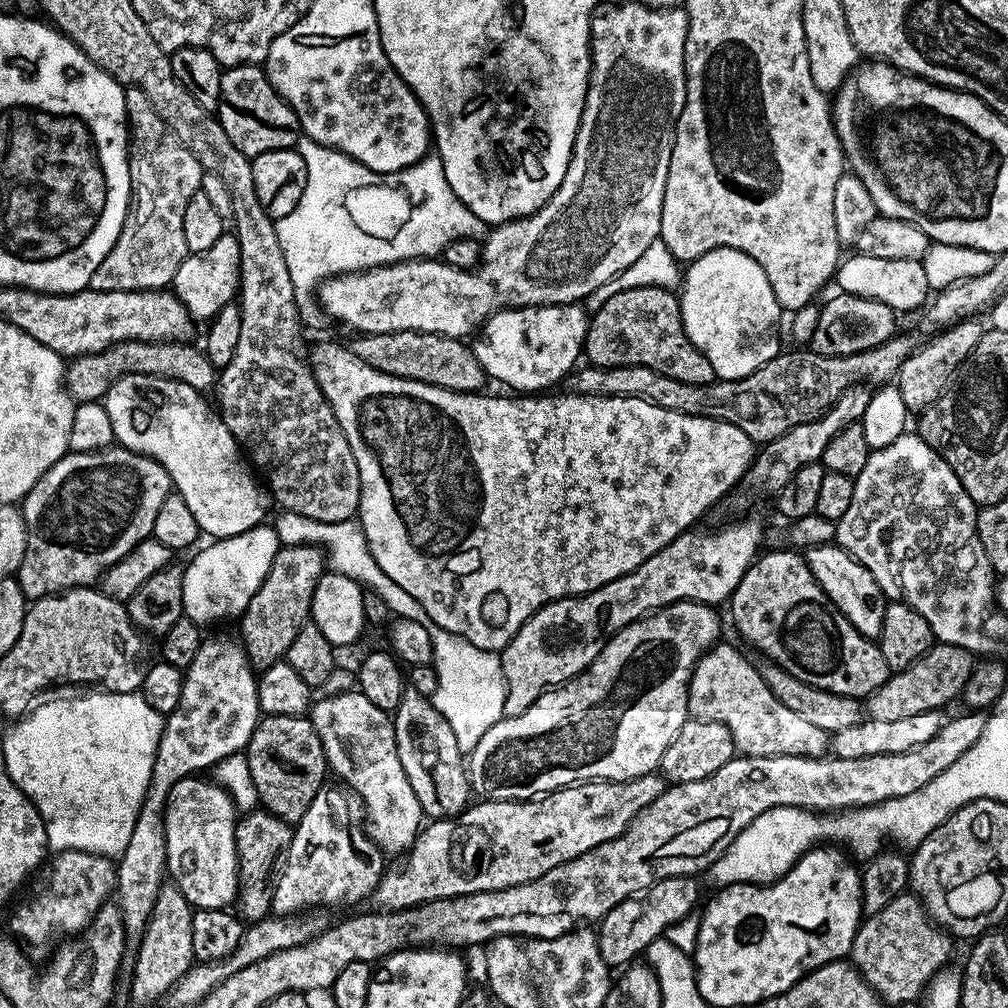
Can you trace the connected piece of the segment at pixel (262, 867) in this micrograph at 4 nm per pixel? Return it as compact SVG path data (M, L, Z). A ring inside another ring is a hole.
M263 810L245 812L237 819L236 879L238 887L234 908L241 921L255 922L269 919L272 912L272 889L288 857L293 831L293 825Z

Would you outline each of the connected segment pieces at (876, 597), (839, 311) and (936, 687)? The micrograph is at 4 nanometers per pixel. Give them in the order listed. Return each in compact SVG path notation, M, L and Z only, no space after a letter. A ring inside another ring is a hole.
M832 542L807 549L806 559L809 570L812 571L816 581L822 586L824 593L836 603L840 613L863 636L879 637L884 622L886 597L880 591L878 582L870 574L870 570L866 570L849 552L845 552L843 548Z
M836 294L820 308L820 317L812 331L811 351L823 356L853 356L871 348L877 348L892 339L896 329L897 313L884 304L863 296Z
M933 643L922 658L918 658L901 672L892 672L888 681L877 692L867 697L867 715L878 722L895 722L898 718L911 718L914 714L943 709L943 704L950 703L955 696L957 699L963 693L977 663L977 657L967 648Z

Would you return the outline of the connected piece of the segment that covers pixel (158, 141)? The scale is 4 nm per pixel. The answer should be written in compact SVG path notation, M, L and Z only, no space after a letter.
M128 86L124 88L124 109L128 115L128 169L130 170L130 186L132 198L128 209L128 217L124 219L122 230L106 258L94 270L88 288L94 292L147 292L164 290L175 281L178 266L190 255L186 246L186 234L182 230L182 217L186 215L186 206L190 198L200 191L200 183L205 171L200 167L198 158L190 154L190 150L162 122L162 118L150 106L150 98L141 88Z

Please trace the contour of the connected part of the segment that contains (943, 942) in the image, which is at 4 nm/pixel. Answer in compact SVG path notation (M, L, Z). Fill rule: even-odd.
M901 894L882 906L878 914L867 917L857 928L852 939L850 963L881 1000L898 1006L916 1000L932 977L947 965L944 963L948 960L951 942L933 923L915 895Z

